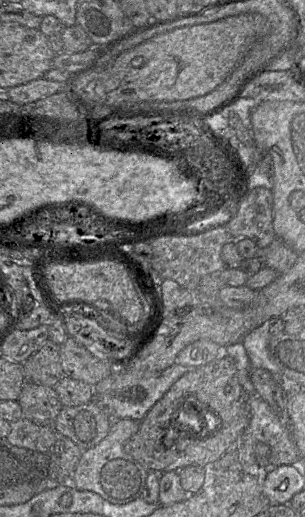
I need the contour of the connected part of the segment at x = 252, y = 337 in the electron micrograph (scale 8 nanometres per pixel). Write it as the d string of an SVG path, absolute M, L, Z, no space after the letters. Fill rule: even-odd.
M265 322L247 334L242 339L242 342L249 356L252 367L263 368L276 376L280 376L281 370L270 357L270 338L269 323Z

